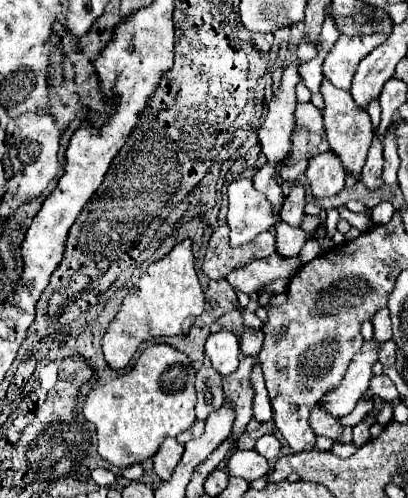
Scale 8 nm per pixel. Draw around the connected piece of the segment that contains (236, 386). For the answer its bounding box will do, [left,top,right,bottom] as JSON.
[224,355,254,441]

